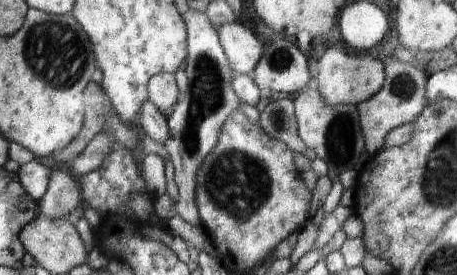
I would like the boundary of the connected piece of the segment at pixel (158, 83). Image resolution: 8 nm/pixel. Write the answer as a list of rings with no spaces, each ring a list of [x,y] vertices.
[[[160,72],[148,81],[148,101],[161,113],[168,114],[179,102],[181,95],[173,74]]]

